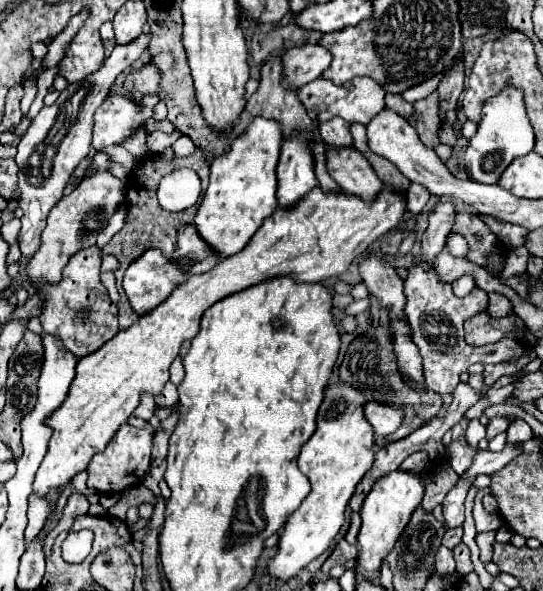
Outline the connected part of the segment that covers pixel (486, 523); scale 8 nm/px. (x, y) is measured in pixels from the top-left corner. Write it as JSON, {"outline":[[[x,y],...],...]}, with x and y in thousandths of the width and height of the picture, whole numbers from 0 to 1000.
{"outline":[[[893,824],[891,827],[882,829],[875,843],[875,854],[869,870],[878,902],[915,897],[921,892],[919,871],[904,871],[901,866],[893,865],[890,858],[888,844],[901,834],[901,824]]]}

